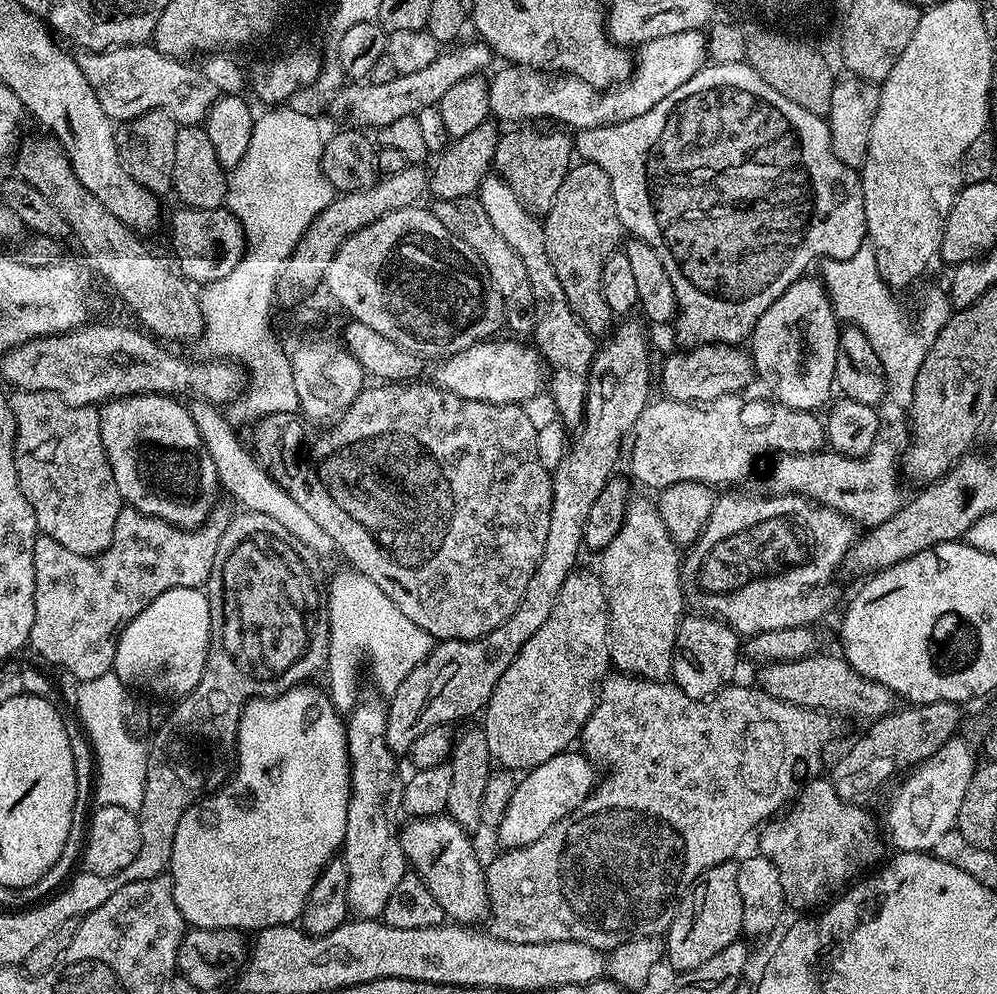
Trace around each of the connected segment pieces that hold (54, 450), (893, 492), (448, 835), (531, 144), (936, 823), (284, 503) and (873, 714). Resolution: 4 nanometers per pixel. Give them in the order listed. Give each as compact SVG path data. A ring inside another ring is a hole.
M19 390L13 391L10 396L10 403L12 405L12 413L14 414L14 422L16 423L16 473L18 474L18 482L20 483L22 494L26 498L26 502L30 502L30 506L34 510L37 529L43 535L54 538L54 542L62 542L62 546L66 546L66 550L74 550L74 554L99 556L101 552L107 550L112 544L114 522L118 522L118 514L122 507L118 482L114 480L114 474L102 444L99 411L92 406L86 408L70 406L58 394L53 392L35 392L34 390L26 390L25 392Z
M903 419L885 423L874 446L862 458L850 458L831 450L812 452L809 456L785 452L775 457L776 465L768 472L767 491L774 496L805 496L838 514L847 516L863 529L877 528L899 510L902 461L908 448L910 428Z
M447 814L427 816L421 820L412 818L407 823L409 824L405 828L403 825L402 831L399 833L405 861L411 865L416 875L422 878L422 882L426 882L430 894L434 894L434 898L438 898L438 906L442 906L445 917L449 921L465 926L476 926L481 923L479 920L489 919L488 887L484 877L486 868L482 860L480 864L471 842L468 841L469 833Z
M556 131L560 132L504 132L499 137L491 163L495 175L506 181L518 196L518 202L537 218L554 206L554 194L558 194L562 178L566 178L574 163L573 137L567 131Z
M953 738L943 744L939 750L924 761L907 777L908 781L900 788L900 793L892 800L888 808L888 832L892 835L893 849L902 852L928 852L935 849L942 834L956 828L956 819L962 810L962 798L966 798L966 790L972 781L972 775L978 767L978 759L972 753L972 748L961 738Z
M192 400L190 411L194 426L198 426L198 434L202 434L202 442L206 442L206 448L214 458L214 466L220 474L223 491L225 488L241 504L241 509L266 514L266 518L274 518L274 522L286 526L286 530L290 530L290 534L294 534L298 542L305 544L317 556L327 558L328 555L333 555L334 545L330 534L326 534L326 530L322 530L322 526L318 526L318 522L314 522L314 518L310 518L310 514L306 514L306 510L302 510L302 506L298 506L298 502L294 502L294 498L286 494L286 490L272 478L272 473L259 459L256 461L244 449L239 434L232 429L233 421L225 413L224 417L220 413L223 411L217 405L208 404L204 400Z
M813 654L801 660L787 660L781 664L763 665L759 669L759 687L776 700L803 708L815 708L833 717L853 716L856 720L875 722L881 720L883 716L892 715L898 704L896 693L858 674L858 670L854 670L854 666L850 666L843 655L820 655Z

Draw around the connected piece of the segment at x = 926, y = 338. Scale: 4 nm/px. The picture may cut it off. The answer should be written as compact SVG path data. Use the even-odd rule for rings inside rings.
M868 246L860 248L858 252L860 280L864 280L864 288L872 288L872 300L864 300L868 308L844 308L844 322L853 324L866 335L866 340L873 347L874 354L882 362L887 399L892 400L900 410L906 410L912 405L915 379L918 378L918 370L921 369L928 348L949 321L954 309L949 295L945 291L938 292L934 296L934 303L930 302L923 308L918 320L918 328L910 328L895 298L897 295L878 274L877 256L868 256Z

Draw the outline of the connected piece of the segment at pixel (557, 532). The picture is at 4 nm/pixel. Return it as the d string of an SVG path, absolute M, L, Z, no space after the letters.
M637 319L637 320L638 321L628 320L625 322L625 324L617 323L615 325L614 331L611 333L611 335L609 335L607 337L607 339L605 339L603 341L603 343L601 343L599 345L599 347L597 347L596 354L592 358L592 365L590 366L590 370L588 371L588 398L587 398L586 403L584 403L584 419L582 421L582 425L579 427L579 430L578 430L578 431L580 431L580 437L578 437L577 440L573 442L573 444L571 441L570 447L567 449L567 451L565 451L564 456L560 459L560 465L557 466L557 468L555 468L555 470L552 472L552 509L550 510L550 534L546 534L546 550L542 550L542 562L538 562L538 570L534 570L534 578L530 578L530 586L526 586L526 594L522 598L522 602L518 606L518 610L516 611L515 614L513 614L513 616L511 616L510 618L506 618L506 622L502 622L502 626L498 626L490 634L486 634L485 636L479 636L479 638L477 638L477 640L442 640L442 641L439 641L439 643L437 643L435 645L435 647L433 647L431 654L429 654L429 656L427 656L427 658L425 660L423 660L423 662L421 662L421 664L419 664L418 666L414 666L414 670L410 670L410 674L406 674L406 678L402 682L402 686L398 686L398 690L396 692L391 693L389 700L392 700L392 701L390 701L388 704L388 717L385 715L382 720L382 734L386 738L386 742L388 743L388 749L391 750L391 752L395 752L397 754L407 754L407 753L411 752L412 744L414 742L418 742L422 737L424 737L424 735L426 734L426 730L430 730L431 728L438 728L441 726L451 725L453 723L451 720L460 720L463 718L463 716L472 716L475 714L476 711L477 711L476 712L476 715L477 715L477 713L479 713L481 711L481 709L483 709L485 707L485 705L487 705L488 699L490 698L490 694L498 686L498 678L502 678L502 674L506 670L506 666L510 666L510 662L514 662L514 658L518 654L518 650L522 650L522 646L526 646L526 642L529 640L529 638L531 636L533 636L534 634L538 634L538 629L542 627L542 622L546 622L546 618L550 618L550 613L552 613L554 611L554 606L558 602L558 594L562 594L562 586L566 582L566 578L577 567L576 559L579 558L580 552L582 553L582 545L584 542L584 527L586 526L586 514L590 514L590 506L594 506L595 500L598 499L598 494L602 494L602 486L606 486L606 482L617 471L616 463L618 463L620 460L620 443L622 443L623 440L625 443L626 437L629 435L629 433L631 433L632 429L635 428L636 423L638 422L638 418L642 414L642 410L650 402L650 395L648 396L648 391L651 390L652 384L653 384L653 388L654 388L654 364L653 364L653 368L652 368L651 362L648 361L648 332L646 329L643 328L643 326L645 327L645 325L643 323L641 323L641 321L639 319Z

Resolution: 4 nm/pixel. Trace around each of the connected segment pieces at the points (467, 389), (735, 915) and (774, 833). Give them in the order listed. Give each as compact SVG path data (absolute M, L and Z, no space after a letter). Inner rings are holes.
M489 338L447 357L436 372L434 383L450 394L491 404L519 404L532 400L546 388L546 365L531 343L516 338Z
M735 859L715 864L705 870L680 902L679 908L666 933L666 960L676 967L677 973L689 972L702 962L710 962L714 954L733 947L736 939L741 939L742 926L742 894L738 894L739 863Z
M831 783L812 784L803 792L804 789L783 815L763 825L759 833L761 848L758 848L758 852L780 871L784 899L791 907L793 904L796 908L819 909L827 905L841 889L851 885L854 878L861 875L860 868L866 867L867 864L879 865L884 844L880 841L879 830L876 829L876 820L867 812L867 807L844 801Z

